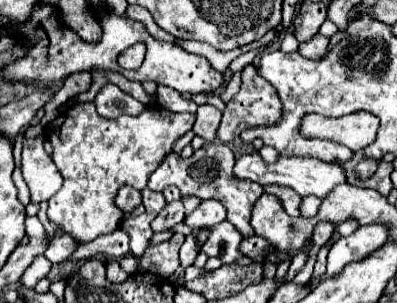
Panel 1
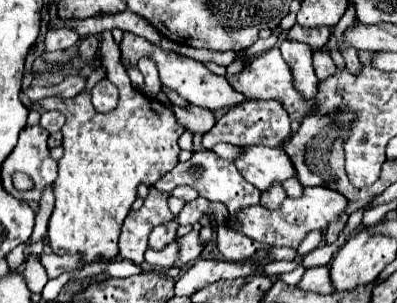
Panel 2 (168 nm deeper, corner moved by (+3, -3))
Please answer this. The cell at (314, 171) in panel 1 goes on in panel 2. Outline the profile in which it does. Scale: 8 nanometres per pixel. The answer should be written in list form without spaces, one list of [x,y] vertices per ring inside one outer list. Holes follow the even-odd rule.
[[[264,145],[242,147],[242,153],[234,159],[234,165],[242,177],[260,191],[266,191],[276,181],[284,183],[296,175],[284,149],[270,149]]]

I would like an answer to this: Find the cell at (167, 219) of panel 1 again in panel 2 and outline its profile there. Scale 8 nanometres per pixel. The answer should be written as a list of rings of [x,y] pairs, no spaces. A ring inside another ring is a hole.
[[[174,219],[170,225],[160,225],[158,229],[154,229],[154,231],[150,233],[150,239],[148,239],[150,249],[162,251],[168,243],[176,241],[176,229],[178,229],[178,221],[176,221],[176,219]]]

